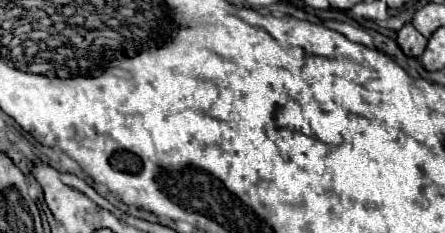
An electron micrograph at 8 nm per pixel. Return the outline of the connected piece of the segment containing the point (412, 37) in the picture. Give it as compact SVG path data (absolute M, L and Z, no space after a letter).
M406 23L400 31L398 31L398 45L400 45L400 49L408 55L408 57L420 57L422 55L422 51L426 49L426 43L428 43L428 39L422 35L422 33L418 33L410 23Z

